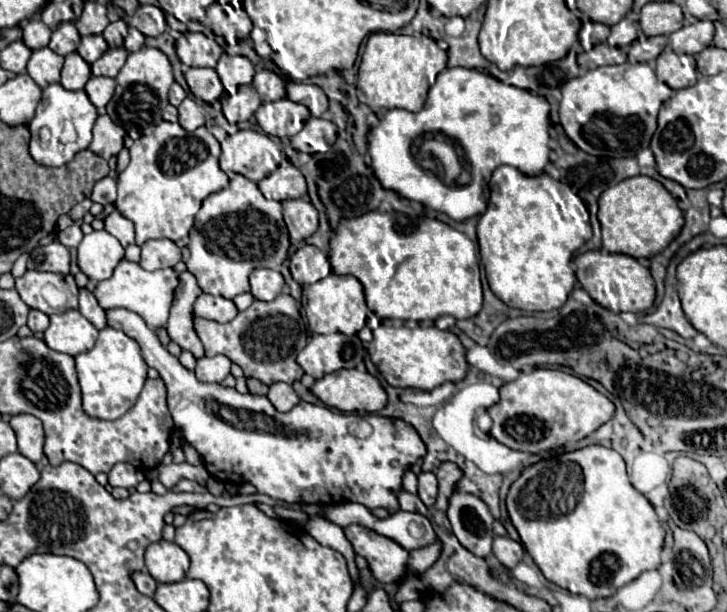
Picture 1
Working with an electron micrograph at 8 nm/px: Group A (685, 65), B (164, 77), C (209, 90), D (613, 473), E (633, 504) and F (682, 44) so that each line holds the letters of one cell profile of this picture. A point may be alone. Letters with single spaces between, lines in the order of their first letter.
A
B
C
D E
F

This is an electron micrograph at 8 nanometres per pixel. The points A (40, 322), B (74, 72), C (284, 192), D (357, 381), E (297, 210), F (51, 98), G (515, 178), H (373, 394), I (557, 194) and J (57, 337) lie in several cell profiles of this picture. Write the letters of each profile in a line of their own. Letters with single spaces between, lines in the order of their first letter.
A
B
C
D H
E
F
G I
J

